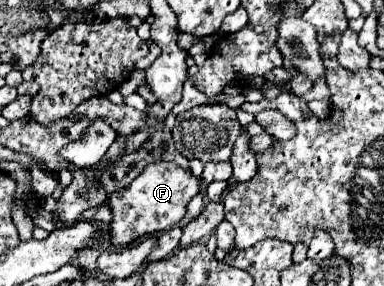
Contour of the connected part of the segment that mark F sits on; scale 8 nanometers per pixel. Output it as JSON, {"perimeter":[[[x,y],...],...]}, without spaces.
{"perimeter":[[[152,163],[142,171],[128,187],[110,195],[110,209],[114,213],[112,227],[110,227],[110,243],[116,249],[126,247],[138,237],[166,231],[174,225],[178,225],[186,215],[186,203],[200,193],[200,177],[196,177],[192,171],[186,171],[178,167],[176,163]]]}

